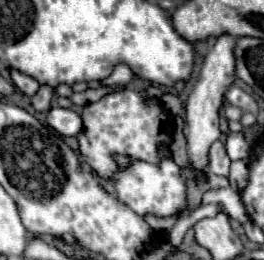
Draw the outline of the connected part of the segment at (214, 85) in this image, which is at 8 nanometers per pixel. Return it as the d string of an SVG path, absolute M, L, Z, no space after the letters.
M220 35L218 37L212 51L204 57L198 83L196 83L196 87L190 93L188 103L186 103L186 145L188 145L188 155L190 155L192 169L198 175L206 173L208 149L222 135L220 127L218 127L220 105L224 103L226 89L232 85L232 81L236 77L234 75L234 45L236 45L236 37L232 37L232 35Z

